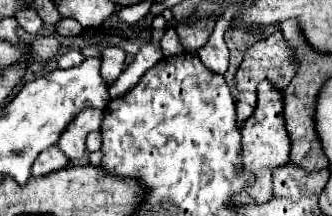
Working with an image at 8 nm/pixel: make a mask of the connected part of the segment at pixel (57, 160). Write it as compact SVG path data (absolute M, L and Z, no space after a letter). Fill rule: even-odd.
M55 146L55 148L47 148L47 152L41 152L33 164L33 176L43 176L55 170L61 170L63 166L67 166L69 160L67 156Z

